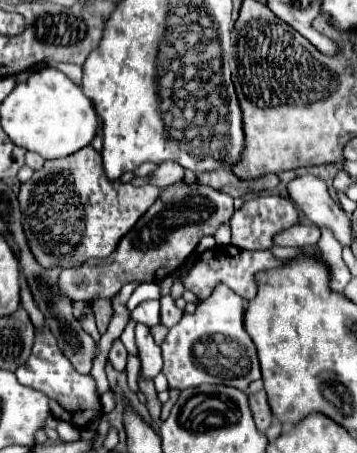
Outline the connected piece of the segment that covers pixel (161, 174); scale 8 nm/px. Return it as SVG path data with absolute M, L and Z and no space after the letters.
M164 161L156 167L154 173L148 175L148 183L164 189L176 181L182 181L184 179L184 167L180 167L180 163L176 161Z

